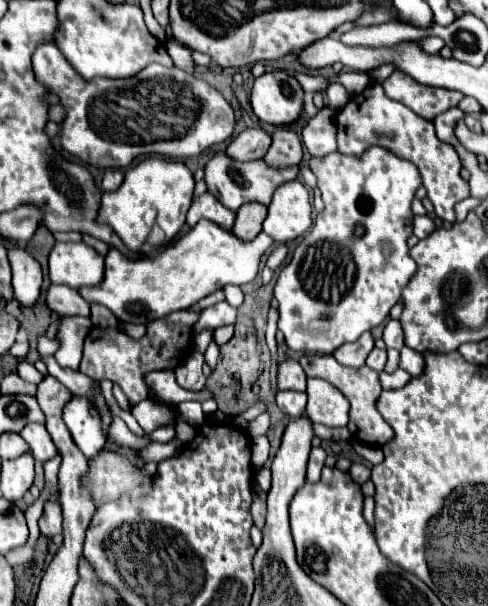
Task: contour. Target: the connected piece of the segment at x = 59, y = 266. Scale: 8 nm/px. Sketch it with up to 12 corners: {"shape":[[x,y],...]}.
{"shape":[[57,242],[49,278],[73,290],[103,280],[103,256],[85,242]]}

